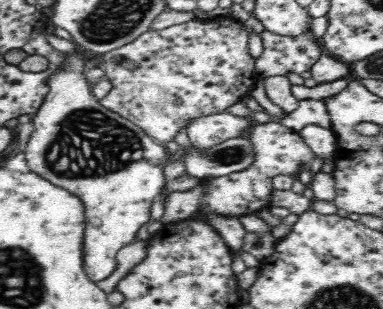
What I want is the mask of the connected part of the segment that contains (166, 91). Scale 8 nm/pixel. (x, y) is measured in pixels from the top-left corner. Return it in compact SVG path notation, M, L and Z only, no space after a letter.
M232 17L222 18L220 21L212 21L212 19L209 19L203 23L195 19L189 19L187 22L175 24L165 29L157 31L150 29L143 33L143 35L139 35L135 41L123 45L123 47L119 49L114 49L113 51L102 54L103 62L99 67L104 71L104 77L111 80L112 88L105 97L101 98L101 105L109 109L109 111L119 113L123 119L129 119L131 123L135 123L135 125L140 127L149 137L152 137L155 142L165 145L168 141L174 139L175 134L179 130L185 130L187 128L187 122L189 120L204 115L221 113L230 105L235 105L241 98L250 95L250 91L258 84L258 81L261 80L262 77L260 73L255 71L255 59L248 54L248 41L249 35L243 28L243 24L235 21Z

